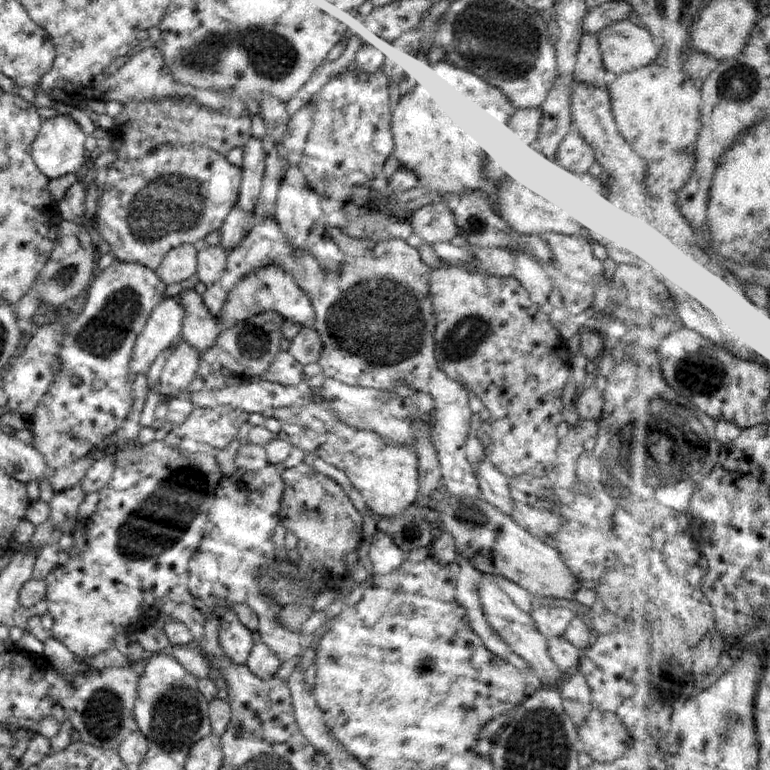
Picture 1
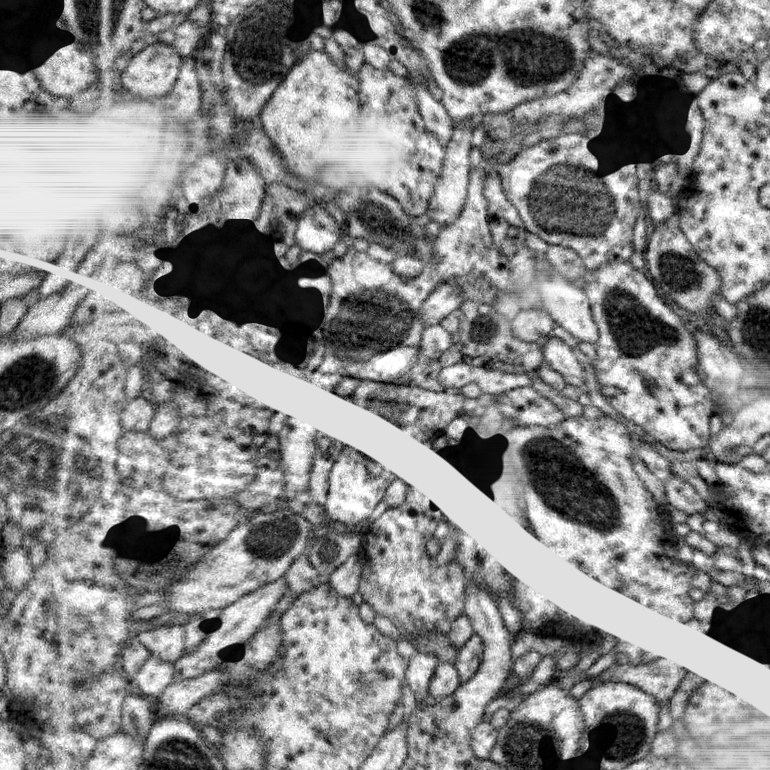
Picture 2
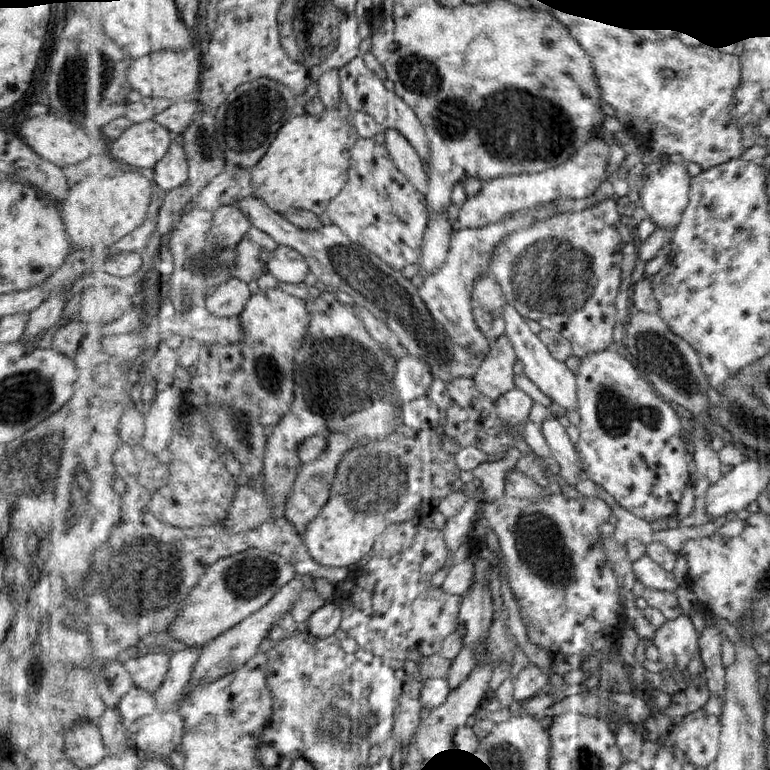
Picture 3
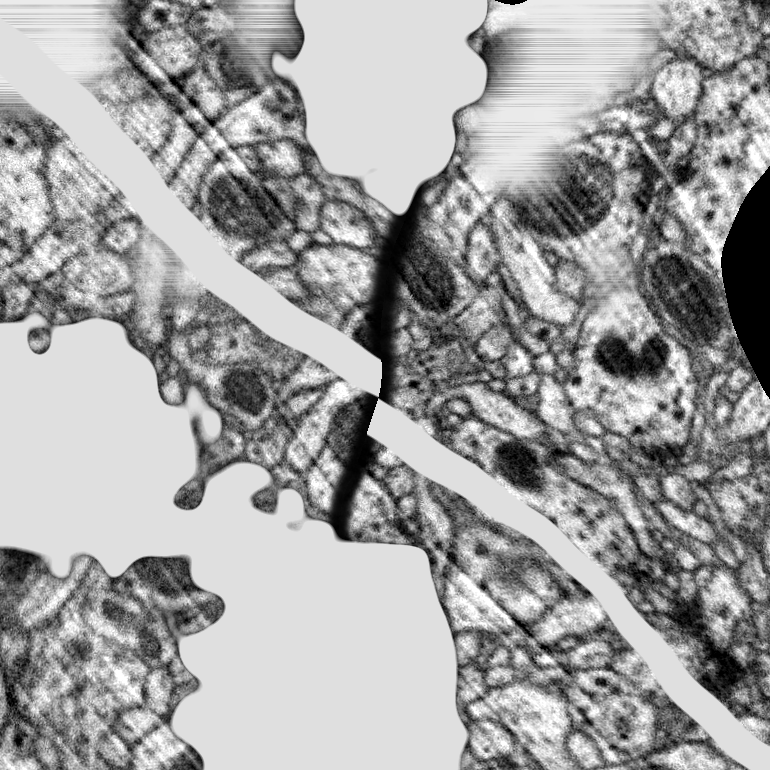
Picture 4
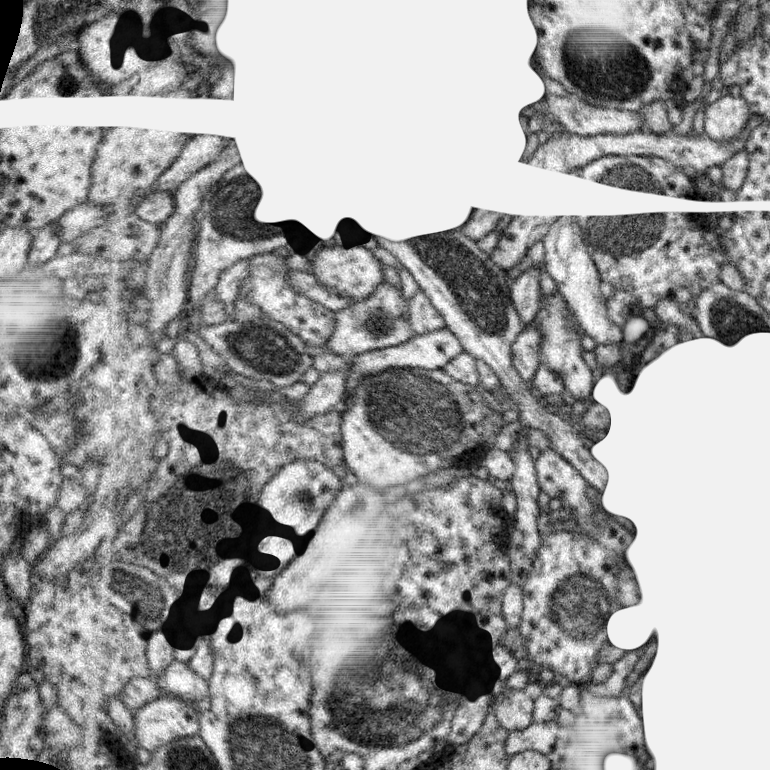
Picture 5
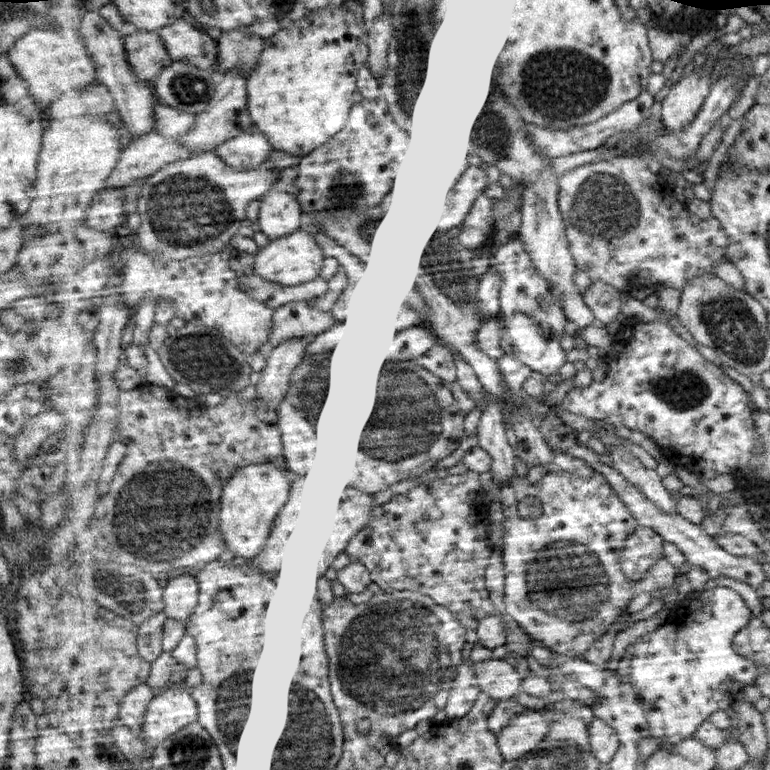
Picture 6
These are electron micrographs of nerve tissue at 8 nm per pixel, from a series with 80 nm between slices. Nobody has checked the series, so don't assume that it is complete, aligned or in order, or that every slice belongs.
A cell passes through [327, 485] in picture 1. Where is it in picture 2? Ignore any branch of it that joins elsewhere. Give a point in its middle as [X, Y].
[395, 573]

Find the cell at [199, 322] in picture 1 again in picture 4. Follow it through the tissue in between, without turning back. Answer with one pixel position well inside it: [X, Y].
[493, 346]

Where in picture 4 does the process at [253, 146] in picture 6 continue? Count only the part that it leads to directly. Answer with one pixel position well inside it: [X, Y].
[284, 158]

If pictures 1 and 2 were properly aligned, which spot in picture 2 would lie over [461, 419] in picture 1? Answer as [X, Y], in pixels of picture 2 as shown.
[291, 445]

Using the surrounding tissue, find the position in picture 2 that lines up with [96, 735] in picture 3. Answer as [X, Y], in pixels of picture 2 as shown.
[115, 705]

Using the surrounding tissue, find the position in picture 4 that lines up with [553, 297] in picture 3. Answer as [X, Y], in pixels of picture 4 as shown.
[566, 219]

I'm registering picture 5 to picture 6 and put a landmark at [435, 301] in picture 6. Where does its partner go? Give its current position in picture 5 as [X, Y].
[458, 316]

